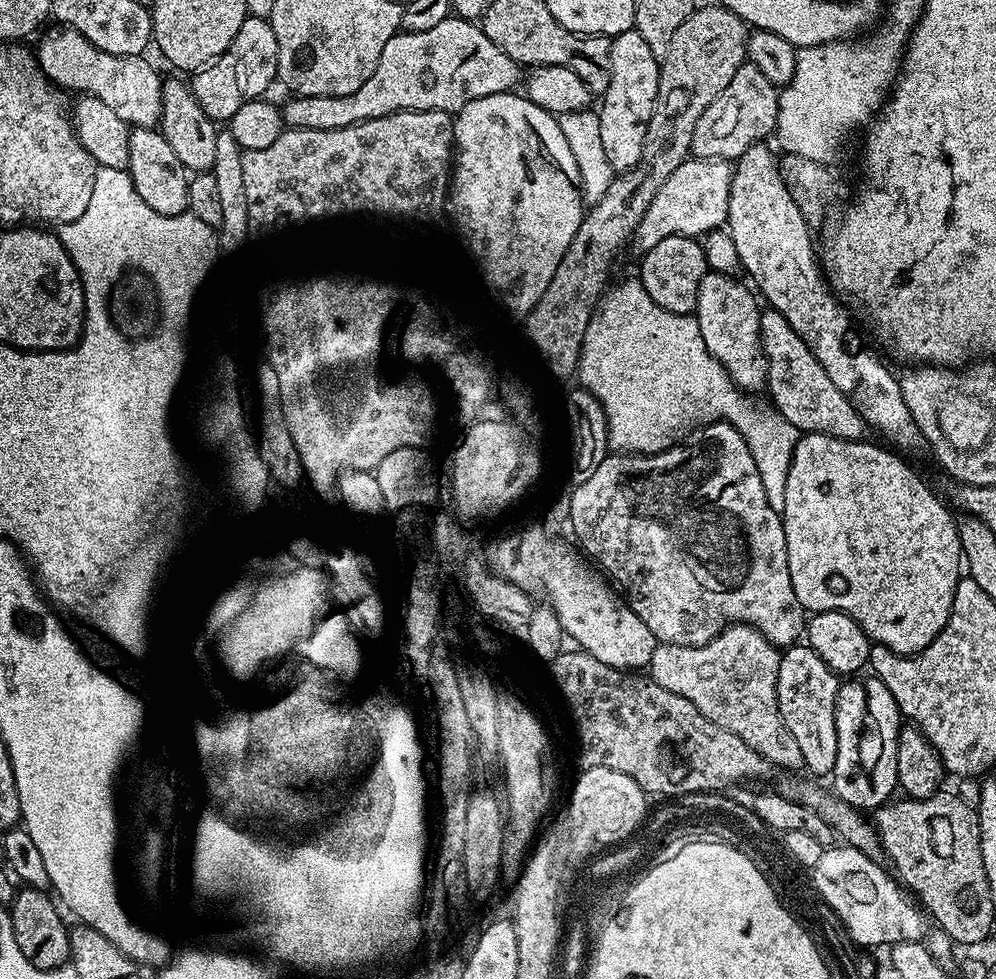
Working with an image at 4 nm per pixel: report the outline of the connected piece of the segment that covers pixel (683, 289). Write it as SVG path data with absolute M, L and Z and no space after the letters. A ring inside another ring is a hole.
M691 236L662 238L658 246L643 253L642 259L644 261L640 264L638 279L646 294L650 294L650 298L654 298L658 306L679 316L695 313L698 290L702 286L704 276L710 271L701 241Z

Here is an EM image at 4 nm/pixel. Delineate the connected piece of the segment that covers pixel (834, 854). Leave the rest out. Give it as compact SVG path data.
M847 846L825 847L818 866L810 870L812 886L844 924L849 941L864 950L875 950L893 944L914 944L923 941L925 913L921 905L889 873L883 863Z

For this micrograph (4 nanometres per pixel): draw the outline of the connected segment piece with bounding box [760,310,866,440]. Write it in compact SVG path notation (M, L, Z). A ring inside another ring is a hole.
M771 310L761 311L760 341L764 347L764 357L768 359L766 388L772 391L771 403L786 418L786 422L796 427L797 433L817 432L843 440L859 440L865 435L863 417L858 410L854 410L846 394L842 394L842 390L830 382L830 374L822 370L822 362L814 358L806 342L798 338L782 314Z

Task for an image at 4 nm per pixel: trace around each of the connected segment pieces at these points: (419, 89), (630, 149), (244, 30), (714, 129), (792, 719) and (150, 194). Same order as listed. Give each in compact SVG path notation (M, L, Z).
M449 14L445 20L438 22L438 26L433 26L431 30L418 30L417 32L405 32L401 30L392 36L390 42L386 42L386 47L382 50L382 58L378 58L378 70L374 70L374 74L370 74L370 78L366 78L366 82L362 82L362 86L358 86L358 90L354 90L354 94L342 94L341 96L300 96L296 94L291 97L292 101L288 105L283 105L282 115L289 128L338 130L342 126L350 126L363 120L373 120L374 118L380 118L394 112L438 110L439 112L455 114L462 110L462 106L466 106L466 102L474 102L474 98L486 98L486 94L502 94L503 92L513 91L521 83L521 80L521 65L516 64L514 58L510 58L510 54L506 54L506 50L498 50L498 46L494 46L494 42L490 42L490 38L486 38L483 27L479 23L471 20L461 20L459 16Z
M634 30L611 37L610 52L610 86L602 93L604 100L598 107L600 125L602 126L602 147L606 149L606 158L610 162L613 173L628 172L642 158L646 130L650 126L650 118L654 114L654 106L658 102L658 78L660 77L660 61L654 58L648 43L642 34Z
M249 14L242 22L238 34L221 56L211 64L204 65L190 80L192 92L198 98L198 106L217 122L228 122L238 108L251 100L259 100L264 91L277 79L278 38L274 38L271 19L264 20L256 14Z
M746 62L738 70L738 74L734 74L734 78L730 78L730 86L726 86L726 90L722 90L722 94L718 94L718 98L714 98L714 102L710 102L710 106L706 106L702 118L698 118L698 126L694 126L691 155L697 160L735 162L740 159L742 154L746 154L746 150L750 150L750 146L767 141L769 139L767 136L771 137L775 133L778 112L779 91L777 85L772 84L770 78L766 78L766 74L762 74L762 70L758 70L758 66Z
M797 642L783 649L778 668L778 710L782 714L782 722L786 722L786 730L794 734L794 739L798 741L798 746L802 749L804 768L812 771L813 777L827 777L838 758L836 699L841 683L841 677L832 672L830 666L826 666L826 662L822 662L822 658L818 658L816 651L808 647L807 643Z
M133 127L129 131L126 171L134 184L134 190L138 190L138 198L142 198L150 210L158 210L158 214L167 216L188 211L186 190L190 173L182 166L182 162L178 162L178 154L174 154L170 142L166 142L166 138L155 127Z

